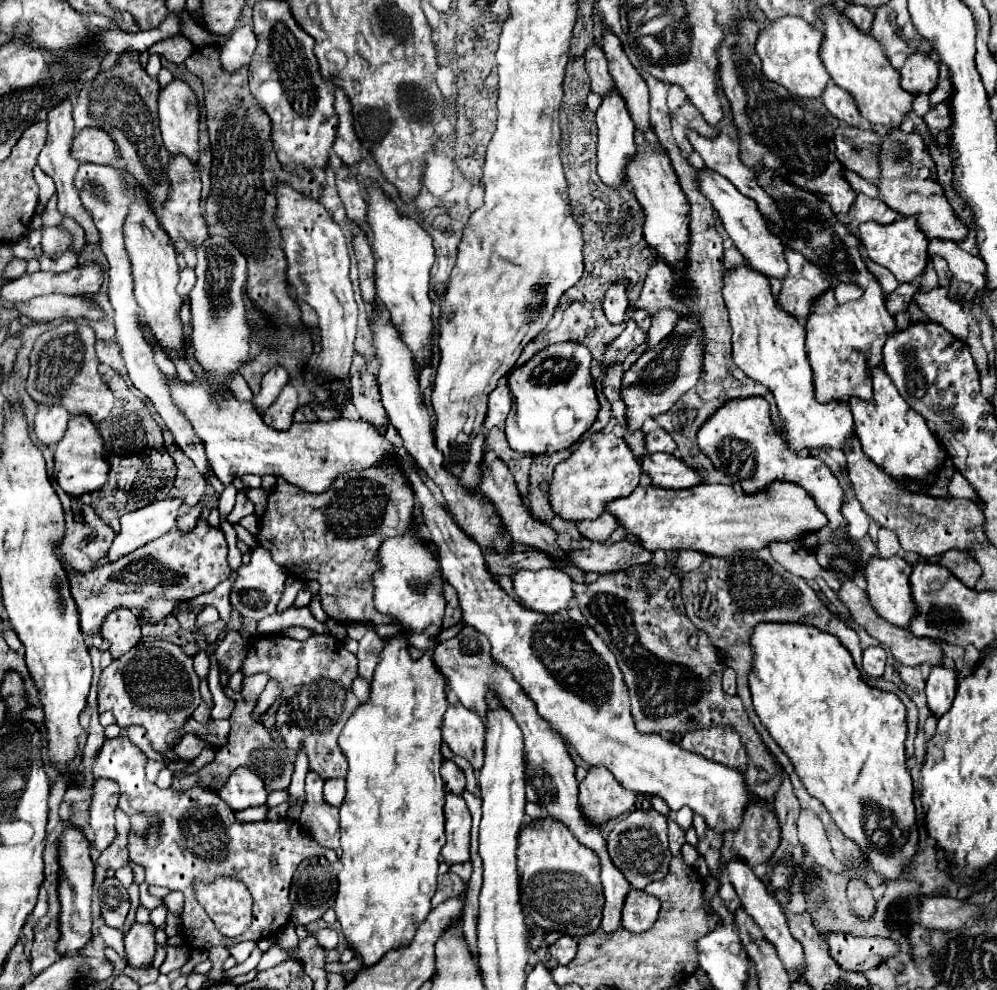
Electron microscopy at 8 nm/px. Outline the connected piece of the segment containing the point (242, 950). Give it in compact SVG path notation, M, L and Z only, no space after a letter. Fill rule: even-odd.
M253 940L243 941L234 945L229 949L229 951L231 956L233 956L239 964L241 962L244 962L250 956L255 945L257 946L257 942Z

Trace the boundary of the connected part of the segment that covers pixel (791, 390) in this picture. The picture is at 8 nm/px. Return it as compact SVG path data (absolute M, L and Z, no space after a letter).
M749 266L725 272L723 298L733 328L733 360L749 378L771 390L777 402L779 428L791 452L817 448L845 448L855 438L855 424L845 402L817 402L811 366L805 352L805 328L787 312L779 312L769 280Z

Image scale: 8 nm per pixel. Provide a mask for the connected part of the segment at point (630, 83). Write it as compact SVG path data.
M603 32L601 48L609 60L609 72L615 80L615 86L617 86L619 94L625 98L627 108L631 110L631 118L633 118L637 130L647 130L651 126L649 124L647 84L641 80L641 74L625 56L619 38L613 32Z

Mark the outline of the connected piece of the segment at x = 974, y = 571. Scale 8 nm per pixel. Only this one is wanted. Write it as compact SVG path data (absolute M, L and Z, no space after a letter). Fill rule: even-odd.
M949 550L941 556L939 560L941 566L947 566L947 570L951 570L959 580L963 580L963 584L967 584L969 588L975 588L975 582L981 576L981 568L977 566L977 562L973 558L969 558L967 554L959 552L959 550Z

